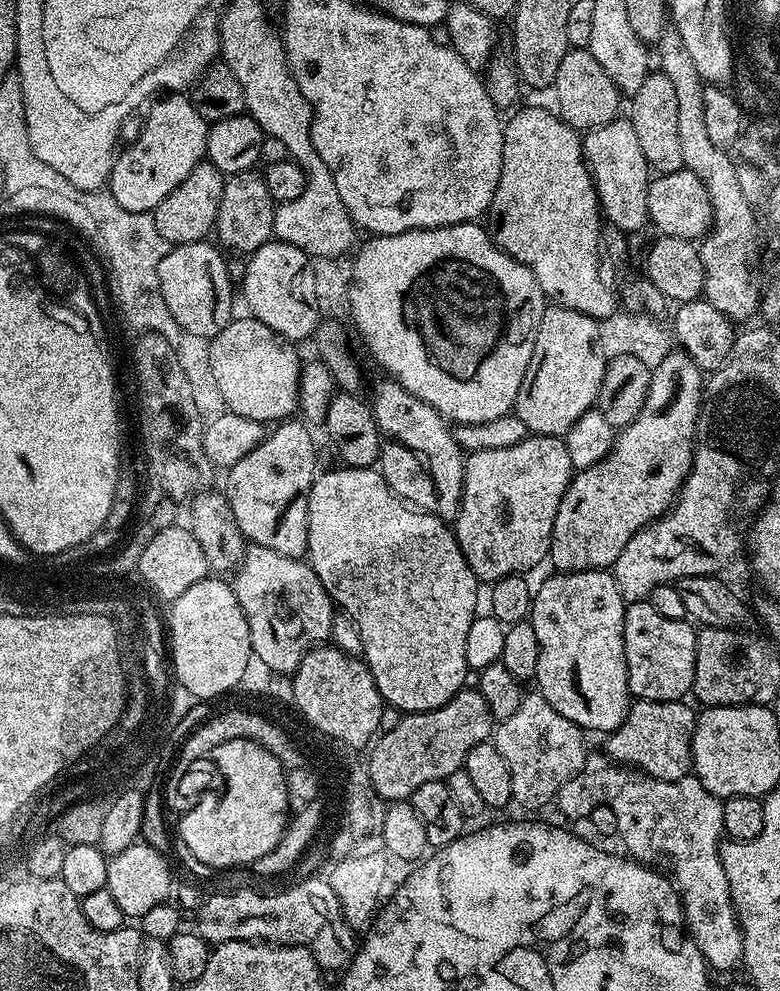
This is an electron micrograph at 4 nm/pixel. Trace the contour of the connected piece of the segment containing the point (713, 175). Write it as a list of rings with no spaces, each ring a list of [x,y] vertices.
[[[674,28],[665,29],[662,38],[657,41],[656,50],[660,58],[659,71],[673,83],[674,94],[677,95],[678,134],[684,167],[697,174],[711,198],[713,226],[699,245],[704,270],[703,297],[733,322],[740,324],[740,321],[754,315],[760,304],[760,290],[754,278],[754,256],[758,248],[756,218],[744,194],[738,170],[728,156],[730,154],[714,146],[707,135],[706,86]]]

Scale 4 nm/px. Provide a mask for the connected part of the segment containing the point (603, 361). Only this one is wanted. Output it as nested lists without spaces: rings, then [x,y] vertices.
[[[559,306],[545,307],[534,342],[534,354],[530,354],[530,366],[526,366],[526,378],[522,378],[522,386],[518,390],[514,409],[516,416],[522,418],[531,435],[563,438],[570,426],[574,426],[574,422],[582,418],[582,414],[593,411],[598,394],[602,390],[602,378],[606,374],[608,362],[609,357],[604,355],[602,342],[599,341],[597,321],[591,320],[578,310]]]

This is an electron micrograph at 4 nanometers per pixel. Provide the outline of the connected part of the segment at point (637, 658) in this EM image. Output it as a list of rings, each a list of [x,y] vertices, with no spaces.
[[[648,600],[627,605],[624,609],[624,657],[629,693],[636,700],[683,701],[691,693],[694,682],[696,633],[697,629],[687,619],[666,618],[658,614]]]

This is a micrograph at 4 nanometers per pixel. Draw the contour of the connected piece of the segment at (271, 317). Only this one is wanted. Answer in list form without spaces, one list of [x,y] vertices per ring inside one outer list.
[[[275,238],[266,241],[246,260],[246,278],[242,285],[244,300],[258,322],[270,326],[286,340],[301,342],[313,335],[322,313],[314,290],[313,261],[298,246]]]

